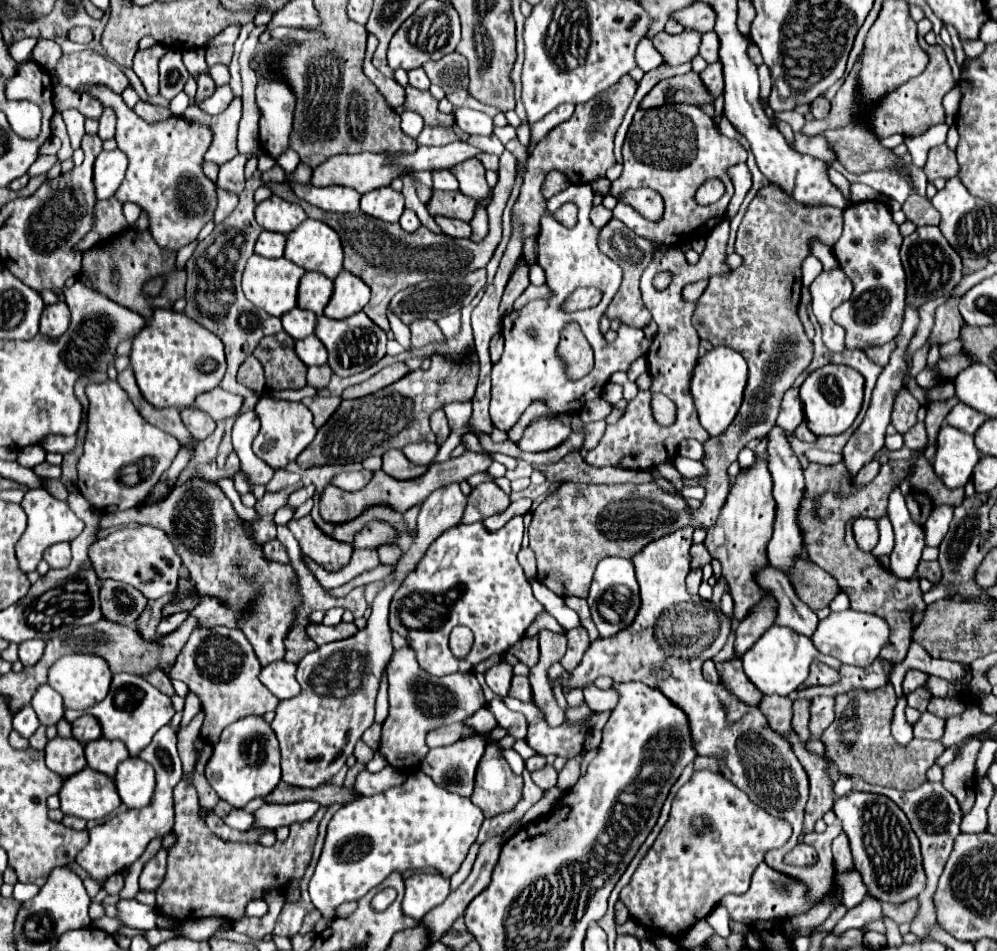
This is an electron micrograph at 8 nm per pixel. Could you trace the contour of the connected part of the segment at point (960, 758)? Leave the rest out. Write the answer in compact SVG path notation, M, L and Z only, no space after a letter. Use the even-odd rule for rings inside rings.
M970 740L962 750L956 754L956 758L944 766L944 788L958 800L962 814L968 814L974 806L976 796L976 780L974 780L974 760L980 750L980 740Z

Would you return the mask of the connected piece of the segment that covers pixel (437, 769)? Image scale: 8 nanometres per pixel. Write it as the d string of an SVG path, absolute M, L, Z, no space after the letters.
M476 734L454 742L452 746L434 748L428 752L420 770L432 776L436 784L444 784L444 788L460 792L460 796L470 796L476 766L484 754L484 746L484 736Z

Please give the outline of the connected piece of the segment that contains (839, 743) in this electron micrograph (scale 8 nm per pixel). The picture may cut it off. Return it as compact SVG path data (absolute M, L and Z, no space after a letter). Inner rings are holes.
M885 687L875 690L850 690L844 696L836 696L836 720L824 730L822 742L826 744L828 756L838 764L840 774L848 776L862 776L866 782L872 784L882 784L882 786L892 786L896 790L908 790L908 788L918 788L926 780L926 770L934 764L934 760L942 754L942 744L940 742L930 742L930 740L912 740L910 746L900 746L892 738L891 722L894 715L894 708L897 704L895 691L885 690Z

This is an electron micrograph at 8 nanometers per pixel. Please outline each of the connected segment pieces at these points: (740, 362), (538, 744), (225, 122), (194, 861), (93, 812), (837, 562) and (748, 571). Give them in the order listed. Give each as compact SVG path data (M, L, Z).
M718 346L706 352L706 356L698 360L690 382L690 392L694 396L700 424L706 428L710 436L720 436L732 424L732 420L740 410L746 382L748 382L748 364L736 350Z
M504 696L504 704L510 710L518 710L526 714L528 718L528 736L526 742L542 756L554 754L554 756L564 756L564 758L574 758L580 754L584 748L584 738L588 732L588 726L572 726L564 722L558 728L552 728L546 724L546 720L540 716L540 710L534 704L524 704L516 698Z
M234 98L230 102L230 106L222 112L222 114L206 114L202 112L198 106L190 104L186 108L186 112L182 114L182 118L192 124L204 124L212 130L212 144L206 152L206 160L216 162L216 164L224 164L230 158L234 158L238 154L236 150L236 134L238 134L238 122L242 118L242 98Z
M202 712L186 726L178 730L178 754L182 760L182 780L174 788L174 808L176 808L176 844L168 850L166 873L161 885L155 891L156 910L166 912L176 920L222 916L232 922L244 916L244 906L252 898L262 898L268 890L284 892L292 878L300 880L310 858L314 840L318 834L318 824L324 816L322 808L306 822L296 822L290 826L290 836L286 842L276 842L272 848L248 842L224 842L216 838L200 816L198 792L192 786L192 774L196 766L196 740L200 738Z
M92 768L66 778L60 790L60 810L84 820L100 820L120 804L114 780Z
M890 460L882 464L880 474L866 486L856 488L848 480L840 480L844 476L844 466L822 466L822 464L808 464L804 470L806 478L806 494L800 506L798 526L804 532L804 540L808 542L808 554L810 560L832 574L840 586L842 592L850 598L850 608L882 616L890 626L890 638L882 646L882 656L886 660L900 662L910 646L910 638L914 634L914 628L920 624L924 616L926 604L922 602L922 590L918 586L918 578L912 580L896 580L892 572L880 566L880 562L870 554L858 548L854 544L852 534L852 522L858 516L882 516L886 514L888 504L888 492L892 490L892 484L906 476L908 468L912 466L912 460Z
M756 458L752 466L740 470L720 510L716 524L706 530L704 546L710 552L710 556L722 564L722 576L732 588L736 620L742 620L750 612L750 608L760 602L764 594L754 580L754 572L756 568L762 568L764 564L768 564L766 544L772 538L774 508L776 508L776 502L772 498L772 476L768 472L766 460Z

